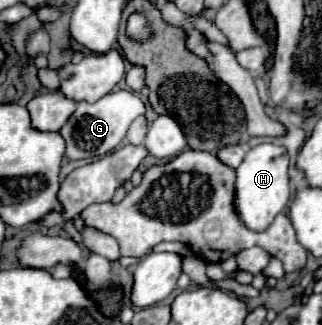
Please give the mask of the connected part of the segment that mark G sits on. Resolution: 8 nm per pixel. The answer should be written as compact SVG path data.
M126 90L110 92L92 104L78 102L76 112L68 118L68 122L60 130L60 134L66 140L66 156L70 160L80 160L80 158L96 158L112 152L124 140L132 120L144 112L146 112L144 102L134 92L126 92Z

